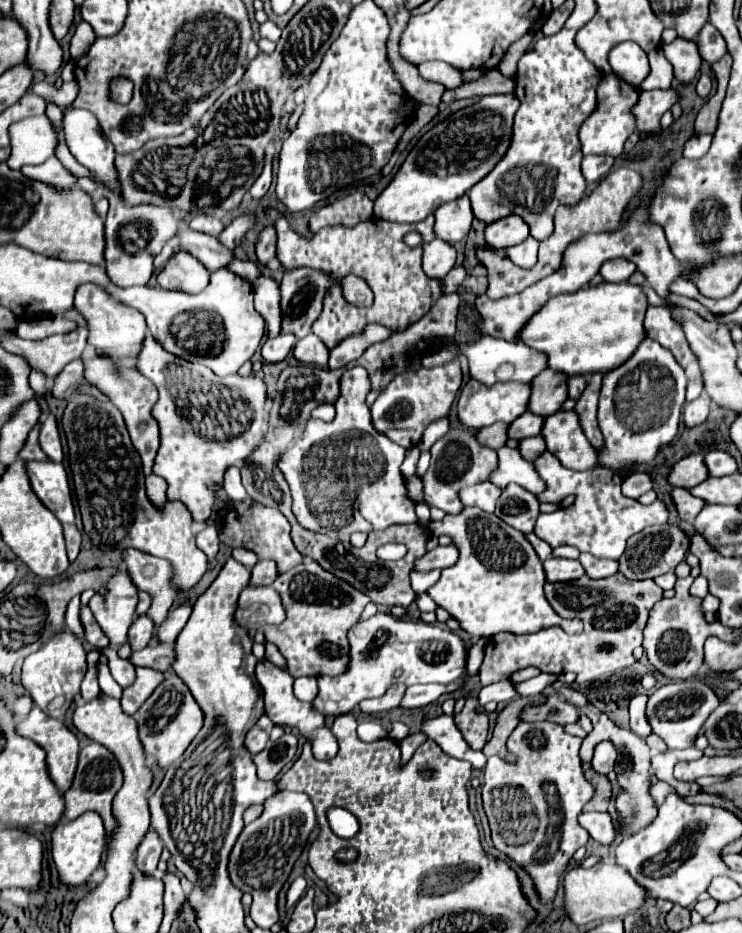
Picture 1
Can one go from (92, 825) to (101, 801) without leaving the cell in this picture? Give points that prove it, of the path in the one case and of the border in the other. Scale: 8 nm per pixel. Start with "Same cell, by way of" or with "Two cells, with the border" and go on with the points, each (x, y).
Two cells, with the border (63, 820), (73, 820), (88, 812), (95, 812), (101, 816), (106, 831), (106, 840), (98, 867)

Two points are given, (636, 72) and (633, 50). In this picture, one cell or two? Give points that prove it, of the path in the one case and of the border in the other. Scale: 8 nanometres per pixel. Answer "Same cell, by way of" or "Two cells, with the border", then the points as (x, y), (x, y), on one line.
Same cell, by way of (633, 61)

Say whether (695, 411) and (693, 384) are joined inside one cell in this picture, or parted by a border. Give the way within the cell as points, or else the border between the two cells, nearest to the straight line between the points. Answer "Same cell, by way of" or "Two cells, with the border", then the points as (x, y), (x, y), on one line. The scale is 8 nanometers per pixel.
Two cells, with the border (686, 403), (695, 401), (695, 399), (697, 399), (697, 397), (699, 397), (699, 395), (701, 395), (703, 391)

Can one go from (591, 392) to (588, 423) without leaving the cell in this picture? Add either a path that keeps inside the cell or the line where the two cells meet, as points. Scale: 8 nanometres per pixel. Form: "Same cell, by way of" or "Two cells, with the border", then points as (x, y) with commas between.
Same cell, by way of (592, 408)

